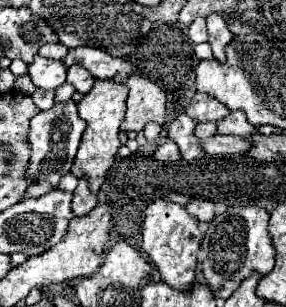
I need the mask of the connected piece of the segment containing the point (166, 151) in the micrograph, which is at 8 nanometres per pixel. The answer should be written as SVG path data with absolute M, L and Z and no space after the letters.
M165 141L163 145L157 147L157 151L153 153L155 159L159 161L179 161L181 159L181 153L179 153L179 147L175 145L175 141Z

